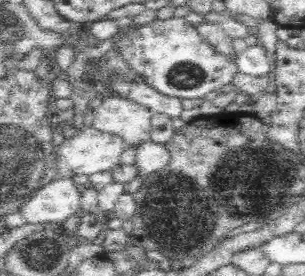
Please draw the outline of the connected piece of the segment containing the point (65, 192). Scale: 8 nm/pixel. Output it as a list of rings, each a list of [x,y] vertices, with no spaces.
[[[61,176],[36,192],[20,212],[28,224],[61,225],[82,211],[82,188],[73,178]]]

